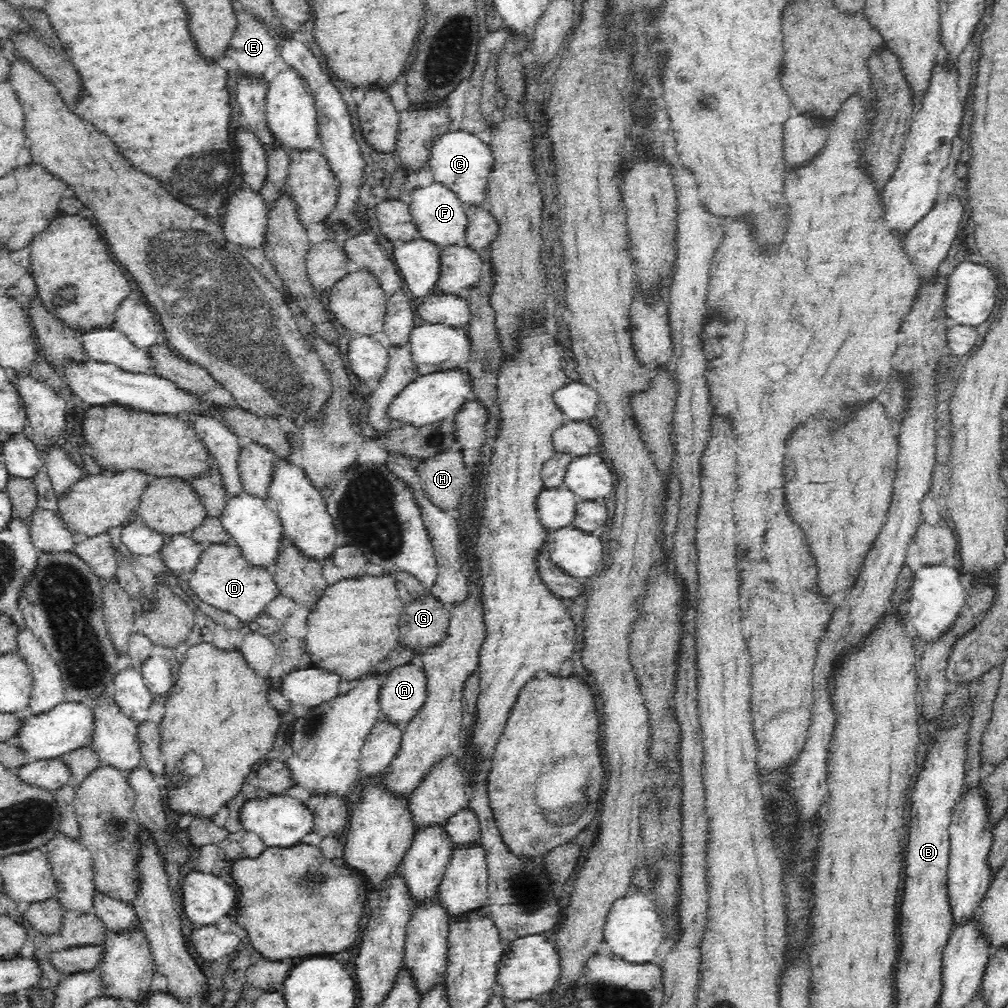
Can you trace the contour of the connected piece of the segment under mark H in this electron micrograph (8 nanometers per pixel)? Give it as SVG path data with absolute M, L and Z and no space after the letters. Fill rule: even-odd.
M448 450L446 452L420 460L415 472L421 480L421 490L424 491L426 499L442 509L444 512L454 513L461 504L463 493L468 488L466 482L466 464L460 450Z

